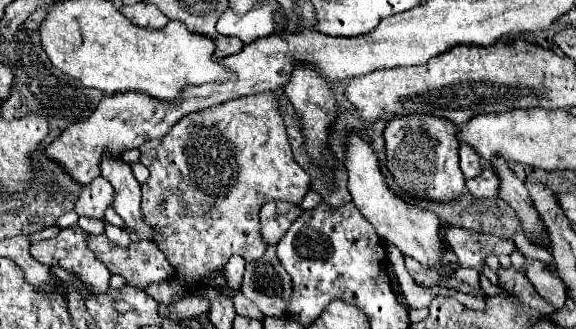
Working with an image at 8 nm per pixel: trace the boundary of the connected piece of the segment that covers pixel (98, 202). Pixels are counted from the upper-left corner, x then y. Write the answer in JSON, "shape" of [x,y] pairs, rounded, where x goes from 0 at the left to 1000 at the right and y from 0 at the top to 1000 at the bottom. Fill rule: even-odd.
{"shape":[[[170,535],[167,547],[160,547],[160,559],[142,565],[142,584],[132,608],[128,638],[139,657],[153,657],[153,663],[181,663],[181,638],[188,626],[194,626],[194,602],[198,602],[198,578],[194,559],[188,559],[188,547],[181,547],[177,535]]]}

